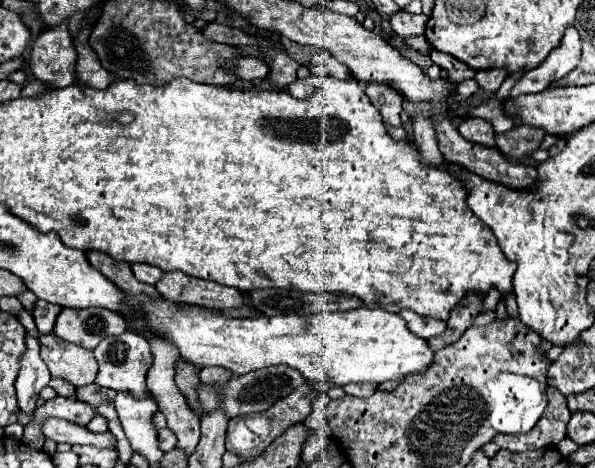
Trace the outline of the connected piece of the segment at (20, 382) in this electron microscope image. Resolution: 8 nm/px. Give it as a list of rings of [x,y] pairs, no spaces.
[[[26,334],[26,354],[20,360],[20,374],[16,378],[16,394],[18,394],[18,408],[24,414],[32,414],[36,408],[38,394],[50,382],[50,372],[40,358],[40,344],[36,338]]]

